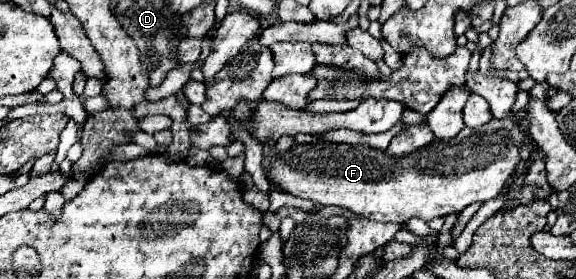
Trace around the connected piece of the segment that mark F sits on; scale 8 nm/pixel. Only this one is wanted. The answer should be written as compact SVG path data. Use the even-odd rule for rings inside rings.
M512 115L500 121L492 119L490 123L476 129L464 127L464 131L460 131L454 139L434 139L432 143L424 145L422 151L416 149L402 157L392 157L386 151L372 149L368 145L316 141L294 145L290 151L280 153L278 161L274 161L268 171L268 181L270 185L276 185L276 189L284 189L284 193L292 193L294 197L310 199L320 205L336 205L372 221L406 223L412 217L432 221L434 217L460 213L474 201L484 203L494 199L502 191L506 179L516 171L518 145L522 141L522 131L518 129Z

